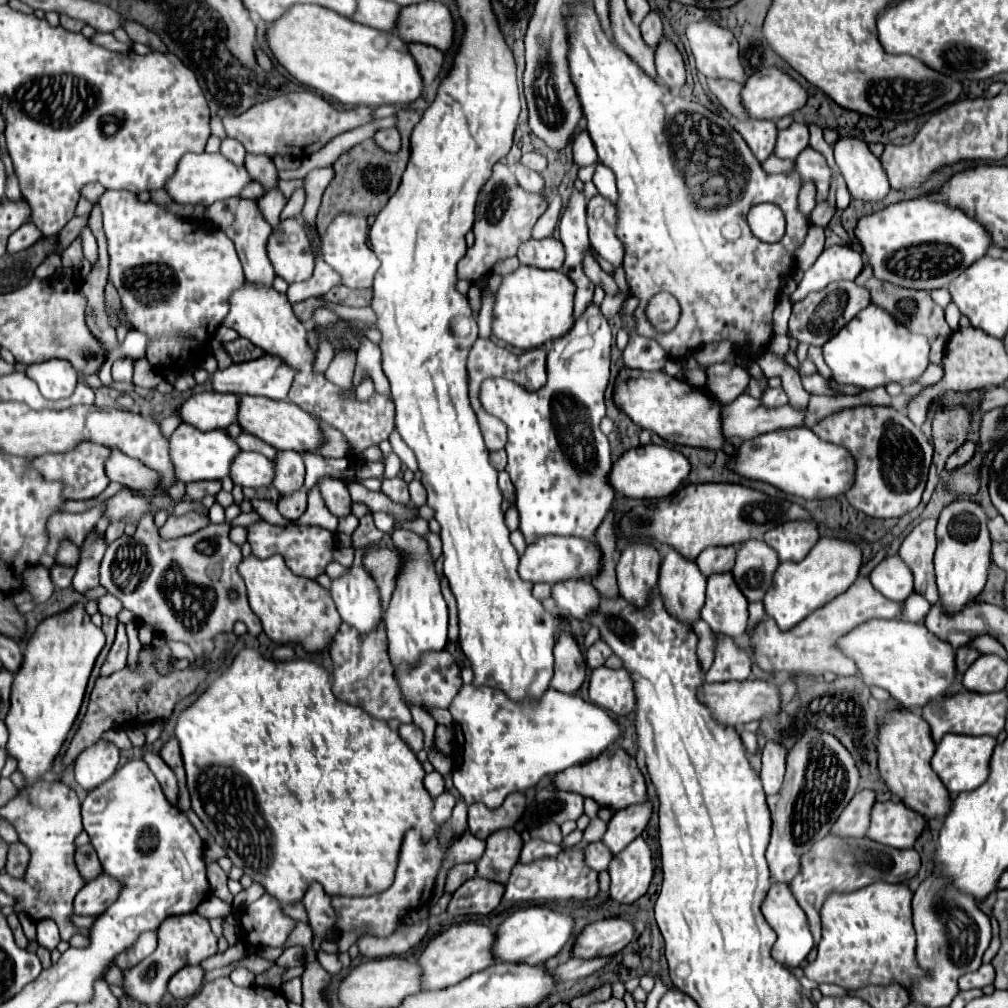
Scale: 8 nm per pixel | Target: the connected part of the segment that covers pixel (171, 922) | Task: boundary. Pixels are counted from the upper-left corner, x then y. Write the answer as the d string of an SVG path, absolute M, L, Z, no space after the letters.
M190 912L182 916L170 916L158 928L158 948L154 954L144 958L138 966L126 972L126 992L144 1004L158 1004L166 994L166 984L180 968L186 964L200 964L204 958L216 954L216 936L210 930L210 924L204 916Z

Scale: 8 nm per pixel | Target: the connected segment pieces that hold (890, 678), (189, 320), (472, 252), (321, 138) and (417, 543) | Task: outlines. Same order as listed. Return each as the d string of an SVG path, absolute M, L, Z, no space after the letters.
M868 620L856 630L848 632L838 640L840 650L852 658L860 670L862 680L868 686L880 686L890 692L894 700L898 700L904 708L914 710L914 708L924 708L926 704L950 696L954 692L954 686L958 682L956 674L956 650L950 646L950 642L940 640L938 636L930 634L926 626L914 624L914 622L904 622L904 620Z
M106 190L96 204L102 210L108 240L110 282L118 290L132 326L152 338L146 358L154 366L184 366L196 360L196 352L202 352L204 346L208 346L216 328L226 318L230 310L230 294L242 286L244 276L234 244L222 230L214 230L198 220L180 218L154 202L144 204L128 190Z
M498 162L494 166L492 178L480 190L478 204L476 204L476 222L472 228L476 242L472 248L468 248L466 256L458 262L458 278L468 280L468 282L476 282L482 276L488 276L492 266L498 260L514 256L518 246L532 238L532 228L538 222L538 218L544 214L546 206L548 204L542 196L526 194L518 186L514 172L508 166L504 166L502 162Z
M292 92L292 94L276 96L266 102L256 102L254 106L250 106L250 110L238 116L224 116L222 122L226 134L242 142L248 152L268 154L268 156L280 152L294 158L306 158L316 150L320 150L330 138L370 122L370 114L372 114L370 108L336 110L330 102L326 102L318 94Z
M396 530L392 532L392 542L406 554L406 570L400 572L396 590L390 600L390 608L386 612L386 628L388 628L388 654L394 666L394 674L398 676L400 668L416 668L418 660L424 652L438 652L446 648L448 634L448 606L440 592L440 580L434 572L434 562L430 558L428 546L418 534Z

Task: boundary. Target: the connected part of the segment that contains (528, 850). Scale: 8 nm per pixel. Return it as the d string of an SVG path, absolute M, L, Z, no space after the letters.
M530 840L522 848L520 862L530 864L530 862L536 862L536 860L542 860L542 858L552 858L552 856L558 856L558 854L560 854L560 846L548 844L548 842L542 842L542 840Z

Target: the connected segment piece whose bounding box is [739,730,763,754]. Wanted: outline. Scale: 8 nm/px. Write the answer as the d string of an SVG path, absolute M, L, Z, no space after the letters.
M742 730L740 733L740 737L742 738L742 742L749 753L759 753L762 754L762 748L759 748L757 736L755 733L748 732L746 730Z

